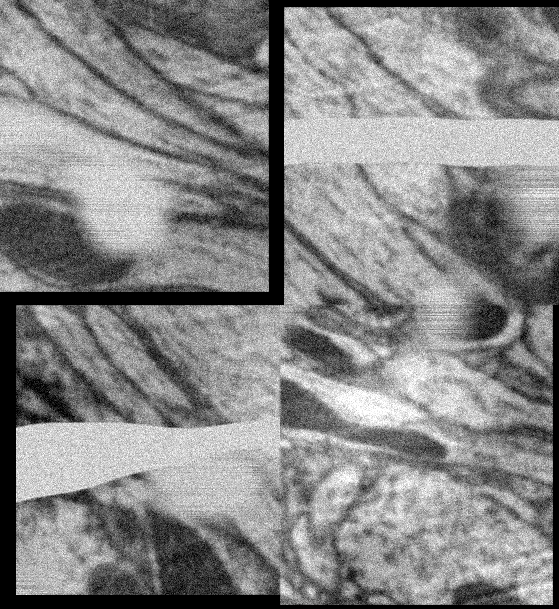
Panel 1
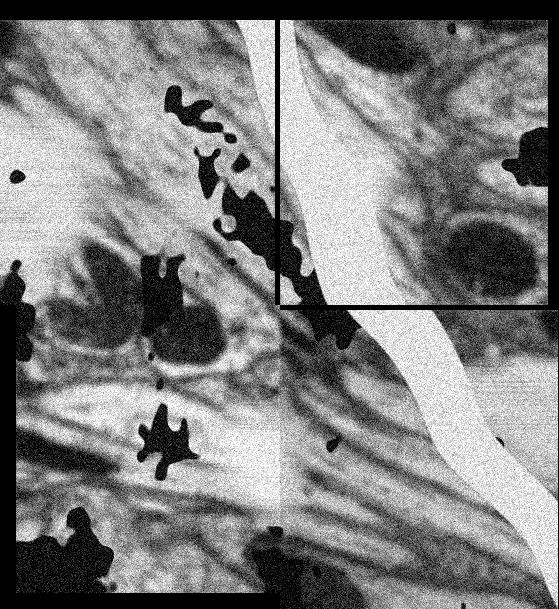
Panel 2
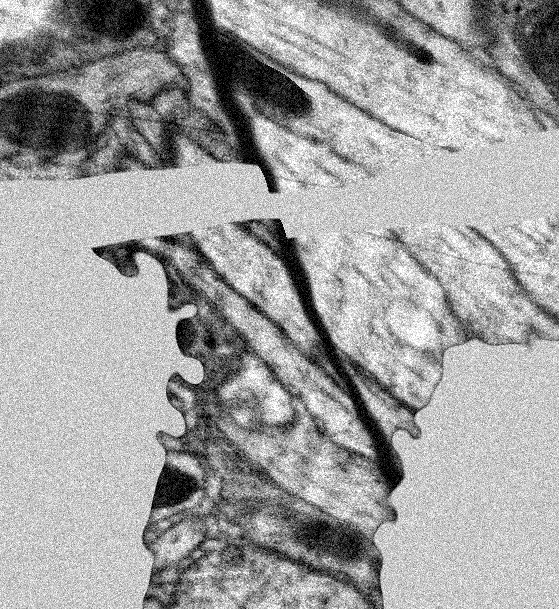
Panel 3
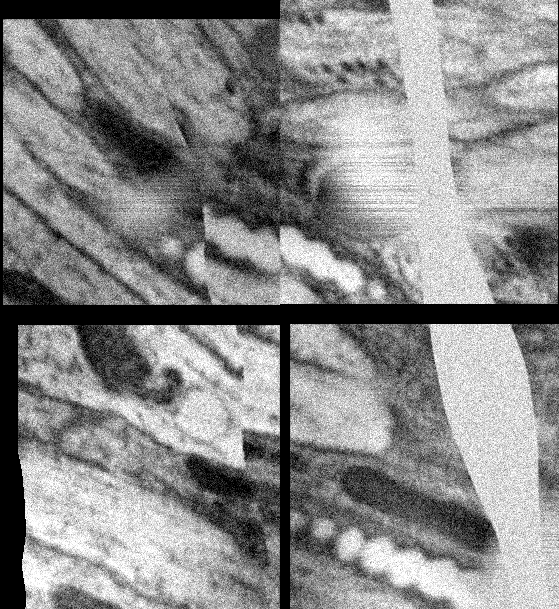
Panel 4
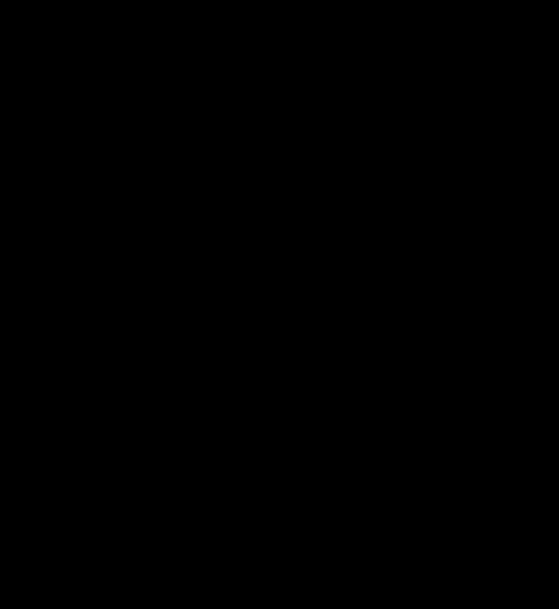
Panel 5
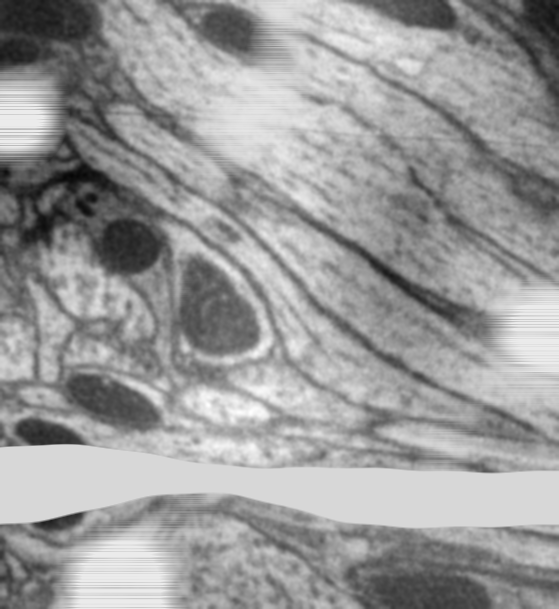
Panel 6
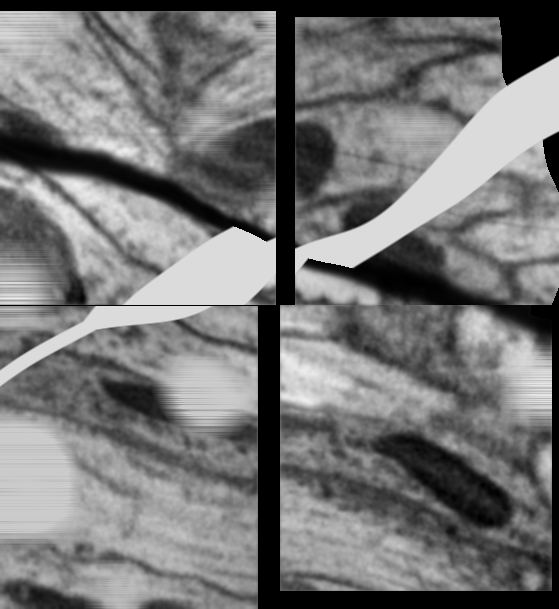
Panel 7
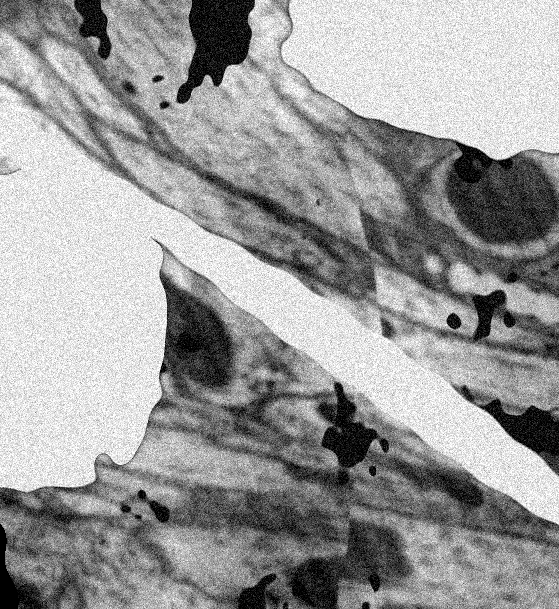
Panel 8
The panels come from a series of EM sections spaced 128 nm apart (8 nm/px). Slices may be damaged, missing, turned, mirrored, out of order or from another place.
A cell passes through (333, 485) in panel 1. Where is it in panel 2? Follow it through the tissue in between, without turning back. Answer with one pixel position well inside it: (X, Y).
(26, 534)

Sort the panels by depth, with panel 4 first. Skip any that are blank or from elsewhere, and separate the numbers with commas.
4, 7, 8, 2, 1, 6, 3

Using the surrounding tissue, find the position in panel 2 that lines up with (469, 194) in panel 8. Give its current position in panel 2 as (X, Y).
(447, 255)

